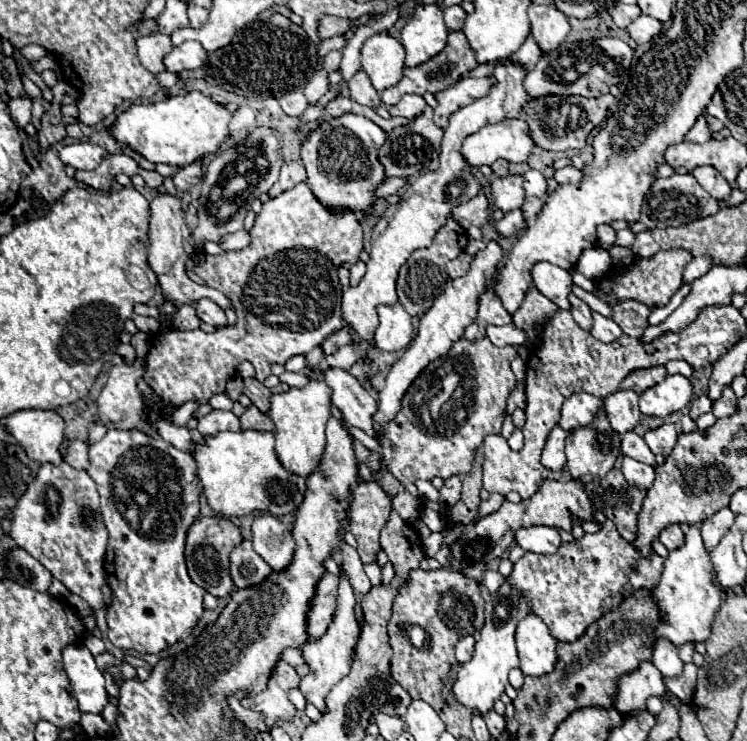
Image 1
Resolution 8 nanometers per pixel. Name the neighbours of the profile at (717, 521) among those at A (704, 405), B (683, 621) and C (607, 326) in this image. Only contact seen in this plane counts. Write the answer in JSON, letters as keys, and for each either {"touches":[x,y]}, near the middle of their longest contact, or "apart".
{"A":"apart","B":{"touches":[702,539]},"C":"apart"}

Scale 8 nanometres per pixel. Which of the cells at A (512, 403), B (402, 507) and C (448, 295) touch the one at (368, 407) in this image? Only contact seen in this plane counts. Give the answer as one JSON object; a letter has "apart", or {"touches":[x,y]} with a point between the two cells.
{"A":"apart","B":"apart","C":{"touches":[373,414]}}

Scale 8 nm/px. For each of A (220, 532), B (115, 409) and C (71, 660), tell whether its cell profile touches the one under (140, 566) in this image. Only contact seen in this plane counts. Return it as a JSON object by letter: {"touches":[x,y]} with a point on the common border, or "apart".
{"A":{"touches":[185,559]},"B":{"touches":[124,429]},"C":"apart"}

